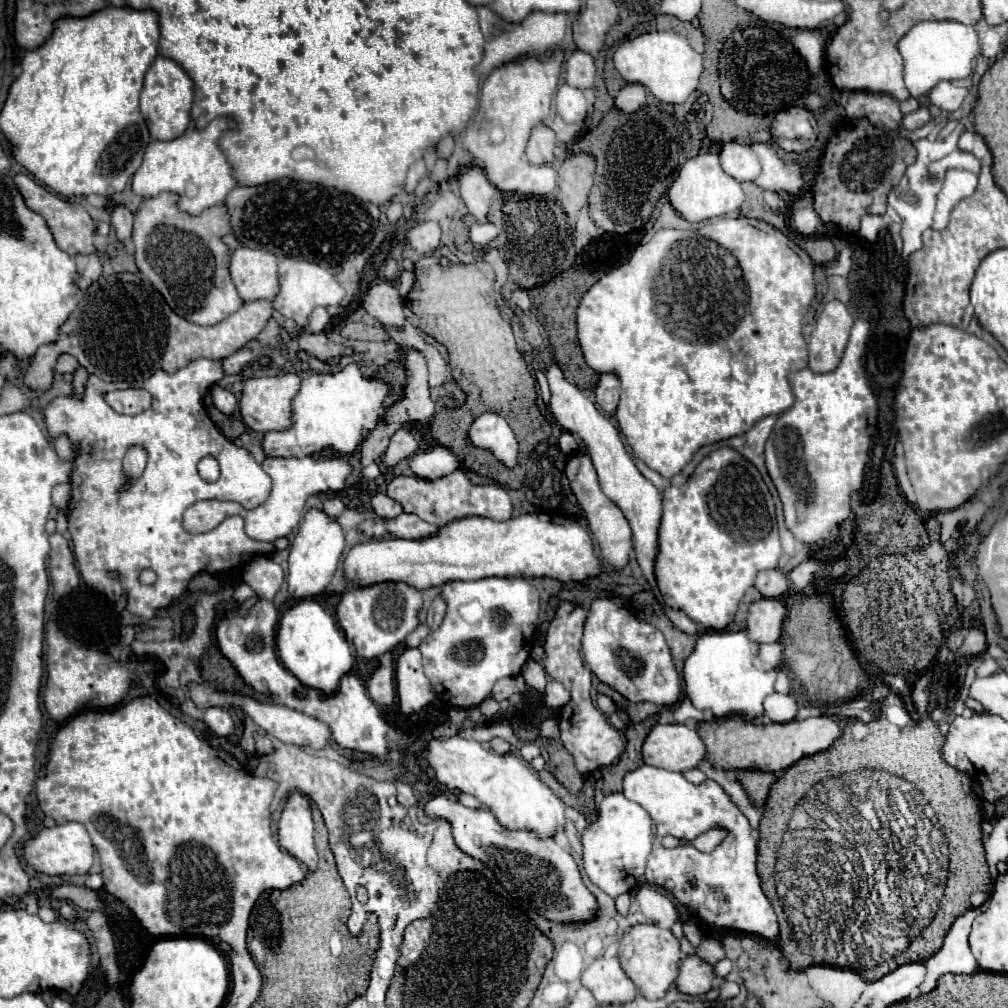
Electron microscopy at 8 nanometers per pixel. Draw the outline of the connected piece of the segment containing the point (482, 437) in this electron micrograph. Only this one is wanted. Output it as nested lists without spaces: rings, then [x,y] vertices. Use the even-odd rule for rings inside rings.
[[[486,412],[478,416],[468,428],[466,440],[470,446],[490,450],[492,456],[500,460],[506,468],[514,468],[518,462],[518,440],[508,422],[500,414]]]

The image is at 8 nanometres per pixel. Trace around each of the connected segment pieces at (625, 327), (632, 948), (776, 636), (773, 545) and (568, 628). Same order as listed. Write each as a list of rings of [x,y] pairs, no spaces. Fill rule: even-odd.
[[[716,218],[716,220],[710,220],[708,224],[704,224],[702,228],[698,228],[698,232],[662,228],[652,236],[650,242],[640,244],[632,252],[632,256],[626,264],[610,270],[582,296],[582,300],[578,304],[578,312],[576,312],[578,342],[582,348],[584,360],[592,370],[596,370],[598,374],[604,374],[604,372],[616,374],[622,384],[616,418],[618,418],[620,432],[626,436],[626,442],[632,448],[634,456],[644,460],[644,464],[648,468],[656,470],[660,476],[672,478],[682,472],[682,468],[692,460],[694,452],[700,446],[714,444],[714,442],[720,442],[720,440],[726,440],[732,436],[740,436],[740,434],[748,432],[764,416],[780,414],[794,404],[794,394],[788,384],[788,372],[794,372],[794,370],[798,370],[798,366],[808,364],[808,348],[802,338],[802,318],[804,318],[806,310],[810,308],[812,298],[814,298],[814,264],[812,264],[810,256],[798,244],[794,244],[788,236],[784,236],[780,230],[766,224],[764,220]],[[716,248],[722,250],[724,254],[716,256]],[[738,356],[750,358],[756,364],[746,380],[738,380],[732,372],[734,358],[738,358]]]
[[[636,924],[620,940],[618,958],[620,958],[624,972],[638,986],[638,990],[644,994],[644,998],[658,1000],[676,982],[678,962],[682,958],[682,952],[680,952],[680,942],[674,938],[674,934],[670,930],[664,930],[656,924]]]
[[[762,598],[750,604],[746,634],[756,644],[778,642],[782,634],[782,622],[786,616],[786,606],[774,598]]]
[[[732,448],[714,450],[698,464],[686,484],[666,488],[658,542],[654,568],[664,604],[684,612],[690,620],[710,630],[724,630],[734,620],[738,604],[754,584],[756,574],[776,568],[782,554],[772,496],[760,472]]]
[[[572,602],[560,604],[546,634],[544,670],[552,680],[562,682],[566,690],[570,692],[570,702],[560,708],[560,716],[558,716],[560,738],[564,748],[572,754],[578,772],[582,776],[590,776],[598,768],[612,764],[624,752],[624,736],[616,728],[612,728],[608,718],[600,710],[596,710],[596,706],[592,704],[592,698],[590,698],[592,672],[584,668],[582,656],[580,656],[580,638],[582,638],[584,622],[586,622],[586,612],[580,606]]]

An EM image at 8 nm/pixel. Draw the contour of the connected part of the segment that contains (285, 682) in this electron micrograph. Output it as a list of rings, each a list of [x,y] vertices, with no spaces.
[[[256,556],[254,560],[250,560],[244,566],[242,578],[246,584],[252,584],[252,590],[256,592],[258,602],[244,616],[224,618],[216,626],[218,648],[232,662],[232,666],[240,674],[240,678],[248,686],[252,686],[256,692],[270,696],[276,704],[282,704],[286,708],[294,708],[298,712],[304,712],[308,716],[314,716],[314,718],[326,722],[332,738],[336,740],[336,744],[340,748],[366,752],[366,754],[372,754],[376,758],[386,758],[392,752],[392,742],[388,740],[390,726],[388,726],[388,722],[384,722],[378,706],[368,696],[364,684],[352,672],[342,676],[336,694],[324,696],[318,690],[300,684],[300,680],[296,676],[292,676],[278,662],[276,652],[272,648],[274,646],[274,628],[278,622],[278,610],[274,606],[274,596],[284,582],[282,568],[266,556]]]

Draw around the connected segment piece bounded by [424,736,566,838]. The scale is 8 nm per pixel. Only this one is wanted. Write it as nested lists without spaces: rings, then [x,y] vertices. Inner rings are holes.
[[[460,736],[432,740],[424,756],[434,768],[440,784],[476,796],[508,830],[532,830],[538,838],[550,838],[566,824],[564,802],[538,778],[538,772],[518,756],[484,750],[478,742]]]

